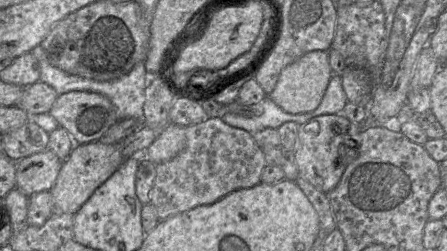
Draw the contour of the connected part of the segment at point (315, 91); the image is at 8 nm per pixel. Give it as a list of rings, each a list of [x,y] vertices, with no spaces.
[[[310,51],[281,71],[276,86],[268,97],[287,113],[312,112],[320,105],[332,75],[328,52]]]

